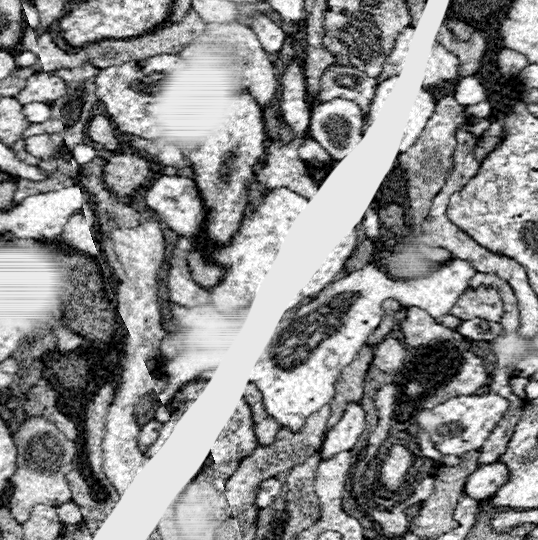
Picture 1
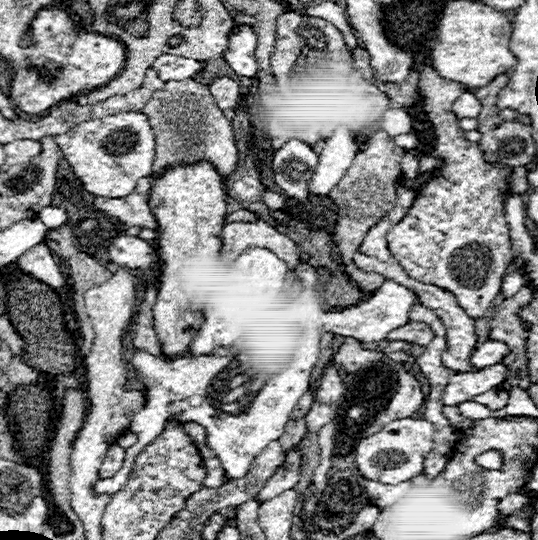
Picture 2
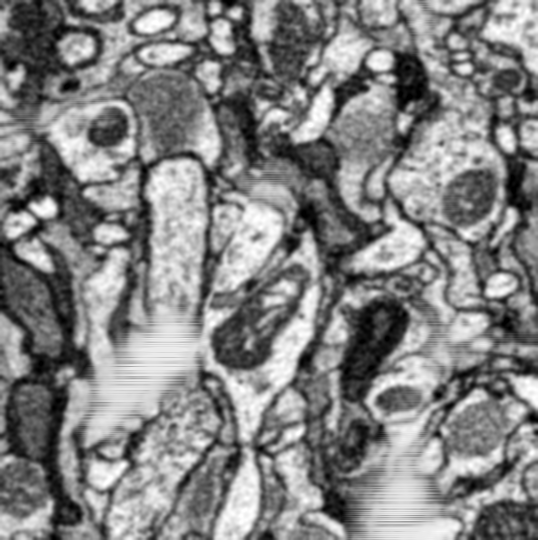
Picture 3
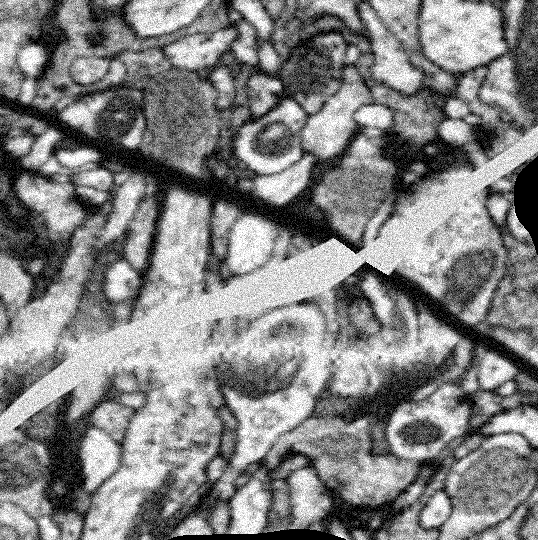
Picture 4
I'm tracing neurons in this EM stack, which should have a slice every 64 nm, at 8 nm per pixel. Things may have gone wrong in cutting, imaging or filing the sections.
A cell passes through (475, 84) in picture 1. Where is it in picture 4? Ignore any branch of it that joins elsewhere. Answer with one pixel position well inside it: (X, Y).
(371, 116)

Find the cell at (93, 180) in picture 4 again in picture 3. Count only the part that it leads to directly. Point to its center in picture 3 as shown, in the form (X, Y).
(106, 234)

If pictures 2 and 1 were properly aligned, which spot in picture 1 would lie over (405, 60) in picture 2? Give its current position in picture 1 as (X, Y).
(475, 30)

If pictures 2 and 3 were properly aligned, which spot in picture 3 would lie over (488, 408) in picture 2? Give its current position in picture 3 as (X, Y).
(496, 340)

